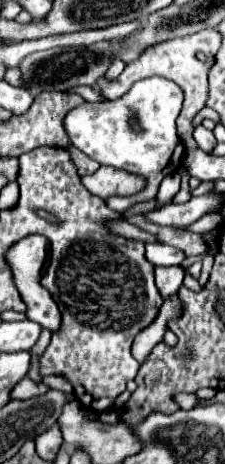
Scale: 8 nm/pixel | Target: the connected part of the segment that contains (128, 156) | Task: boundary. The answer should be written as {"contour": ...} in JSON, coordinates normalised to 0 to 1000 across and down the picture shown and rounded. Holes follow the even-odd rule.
{"contour":[[[658,166],[631,175],[604,175],[587,192],[516,213],[516,218],[444,218],[444,222],[391,222],[320,235],[289,252],[280,269],[311,304],[364,321],[400,343],[436,347],[444,356],[489,356],[507,364],[551,364],[569,373],[596,373],[613,381],[649,386],[649,403],[578,425],[480,425],[471,442],[507,455],[551,455],[578,442],[613,433],[649,433],[693,425],[702,403],[720,386],[747,373],[782,369],[782,351],[800,351],[809,317],[782,291],[782,261],[813,222],[809,194],[764,175],[720,166]],[[578,235],[631,235],[631,287],[596,287],[569,269]]]}

